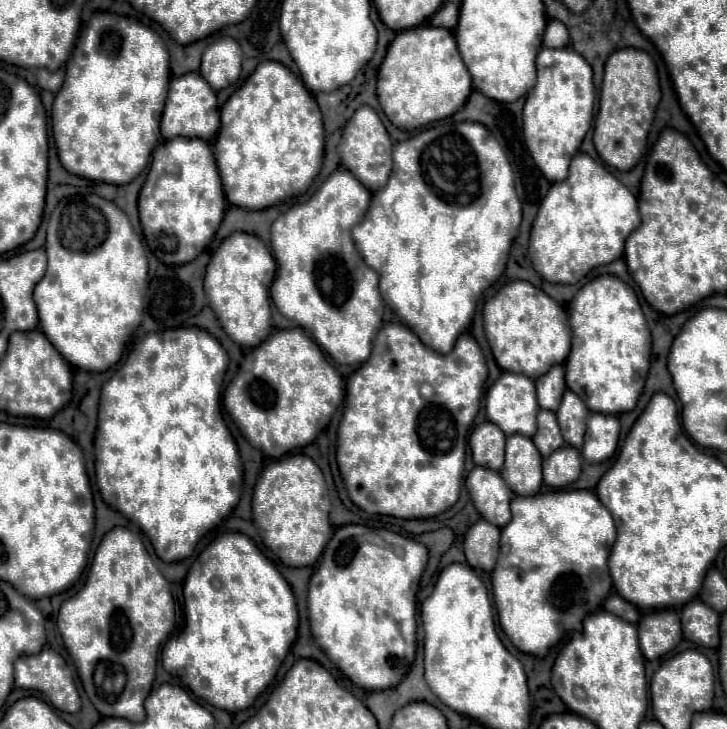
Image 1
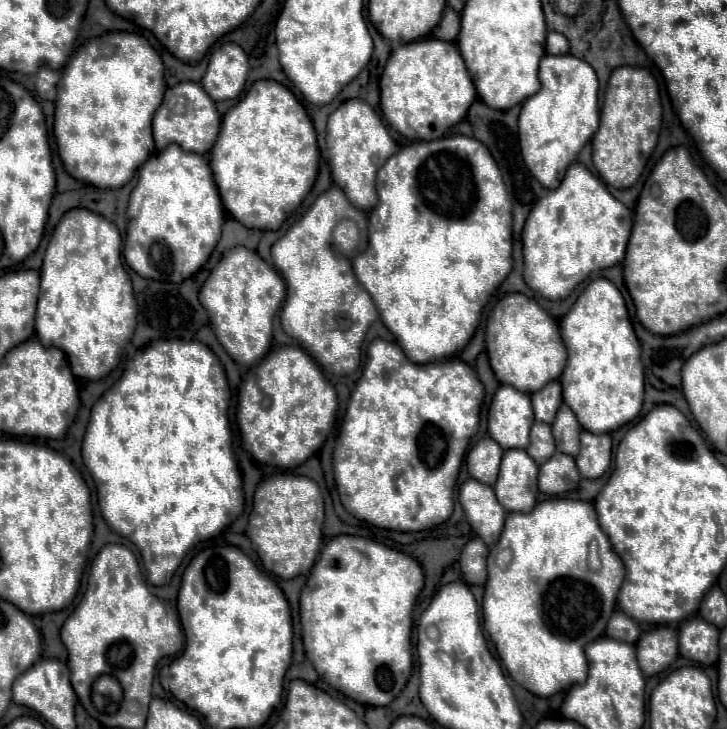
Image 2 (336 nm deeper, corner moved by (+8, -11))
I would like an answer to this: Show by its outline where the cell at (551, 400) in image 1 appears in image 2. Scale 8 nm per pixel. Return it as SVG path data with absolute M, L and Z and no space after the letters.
M549 382L545 388L537 390L531 394L533 410L535 410L535 420L537 422L547 422L551 424L555 420L555 412L561 404L561 384Z

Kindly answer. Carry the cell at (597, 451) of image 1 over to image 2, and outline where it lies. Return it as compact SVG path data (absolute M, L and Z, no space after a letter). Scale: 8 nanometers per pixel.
M581 432L581 452L575 458L583 478L601 478L611 466L611 436Z

